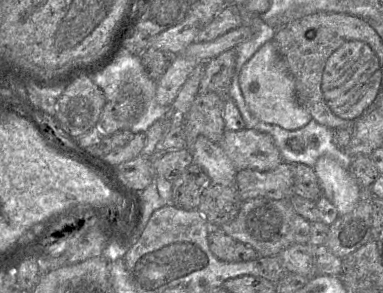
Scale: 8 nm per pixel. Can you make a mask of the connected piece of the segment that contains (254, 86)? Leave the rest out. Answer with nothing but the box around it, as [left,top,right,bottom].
[239,41,312,130]

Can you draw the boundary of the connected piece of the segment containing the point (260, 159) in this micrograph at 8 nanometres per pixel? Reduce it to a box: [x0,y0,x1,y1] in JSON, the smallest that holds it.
[219,130,283,171]

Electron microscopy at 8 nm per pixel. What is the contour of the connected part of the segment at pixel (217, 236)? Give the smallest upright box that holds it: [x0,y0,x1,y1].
[208,228,260,262]

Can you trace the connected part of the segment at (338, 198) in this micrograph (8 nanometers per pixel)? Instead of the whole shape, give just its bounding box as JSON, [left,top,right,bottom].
[314,156,360,216]

